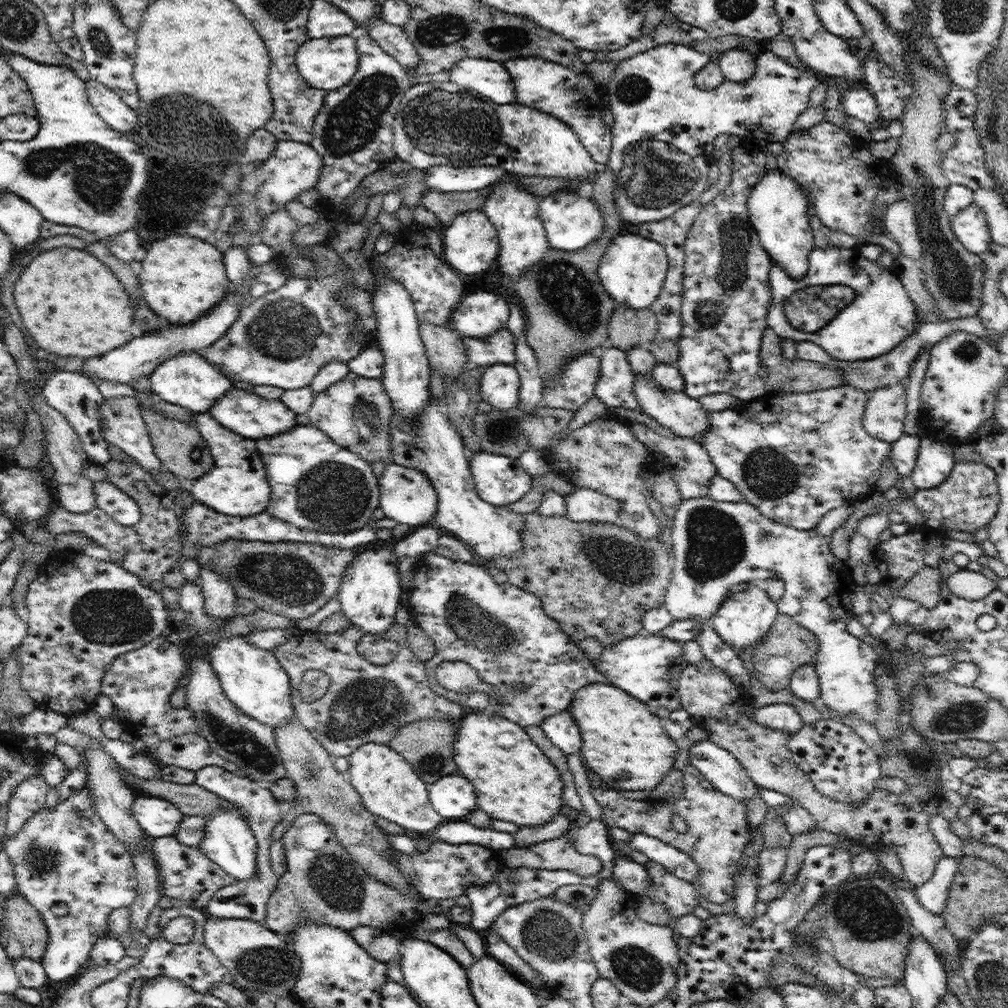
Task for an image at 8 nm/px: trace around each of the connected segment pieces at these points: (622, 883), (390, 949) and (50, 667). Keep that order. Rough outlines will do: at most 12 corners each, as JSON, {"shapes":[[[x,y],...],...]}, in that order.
{"shapes":[[[616,858],[611,878],[638,895],[649,885],[645,865]],[[357,926],[354,940],[371,957],[399,960],[403,941],[386,929]],[[53,552],[18,662],[38,709],[74,715],[119,654],[172,632],[159,592]]]}

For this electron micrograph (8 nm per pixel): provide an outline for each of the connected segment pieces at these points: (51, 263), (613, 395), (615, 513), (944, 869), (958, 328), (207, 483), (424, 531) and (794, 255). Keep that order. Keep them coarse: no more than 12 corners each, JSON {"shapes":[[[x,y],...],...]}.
{"shapes":[[[84,250],[38,254],[14,286],[52,354],[104,355],[133,339],[134,308]],[[606,345],[595,396],[610,408],[640,408],[624,351]],[[580,485],[564,498],[574,522],[618,523],[615,498]],[[942,857],[916,888],[928,912],[942,914],[958,859]],[[976,316],[921,322],[896,349],[840,361],[845,382],[863,391],[906,383],[926,344],[952,332],[988,340]],[[194,413],[214,459],[188,484],[222,514],[266,511],[271,486],[256,442]],[[415,527],[393,548],[396,565],[438,546],[441,530]],[[781,170],[747,200],[760,244],[790,278],[815,247],[808,194]]]}

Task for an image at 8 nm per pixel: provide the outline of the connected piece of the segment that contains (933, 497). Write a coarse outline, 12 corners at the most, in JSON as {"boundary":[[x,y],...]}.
{"boundary":[[958,461],[913,496],[924,526],[976,532],[998,512],[997,474]]}

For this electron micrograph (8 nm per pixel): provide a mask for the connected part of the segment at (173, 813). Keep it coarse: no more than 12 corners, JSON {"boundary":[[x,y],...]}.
{"boundary":[[136,796],[132,814],[149,839],[186,819],[172,802]]}

